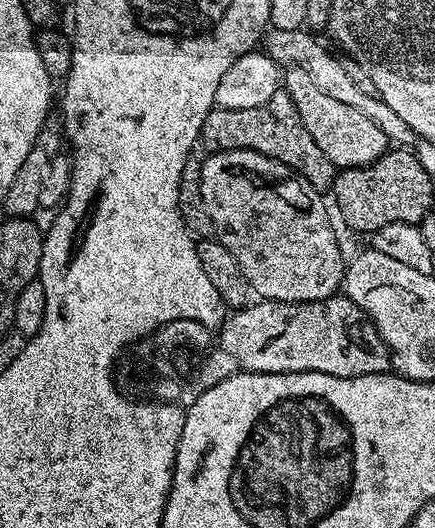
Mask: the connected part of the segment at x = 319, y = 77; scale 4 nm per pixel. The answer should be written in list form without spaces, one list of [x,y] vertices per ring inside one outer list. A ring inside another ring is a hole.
[[[306,28],[294,29],[293,31],[271,29],[265,37],[265,52],[274,61],[279,62],[280,66],[303,69],[311,76],[313,83],[317,83],[317,87],[321,87],[321,91],[325,91],[325,95],[329,95],[341,103],[349,103],[349,107],[357,107],[357,111],[361,111],[361,115],[373,119],[373,123],[377,123],[377,127],[381,127],[385,131],[388,142],[399,147],[414,146],[413,143],[417,141],[417,135],[409,127],[409,123],[405,123],[405,119],[401,119],[401,115],[397,115],[397,111],[391,110],[375,93],[363,93],[361,87],[357,87],[354,85],[353,79],[349,79],[342,60],[338,56],[336,58],[330,57],[326,47],[317,38],[310,37],[307,33],[311,34]]]

